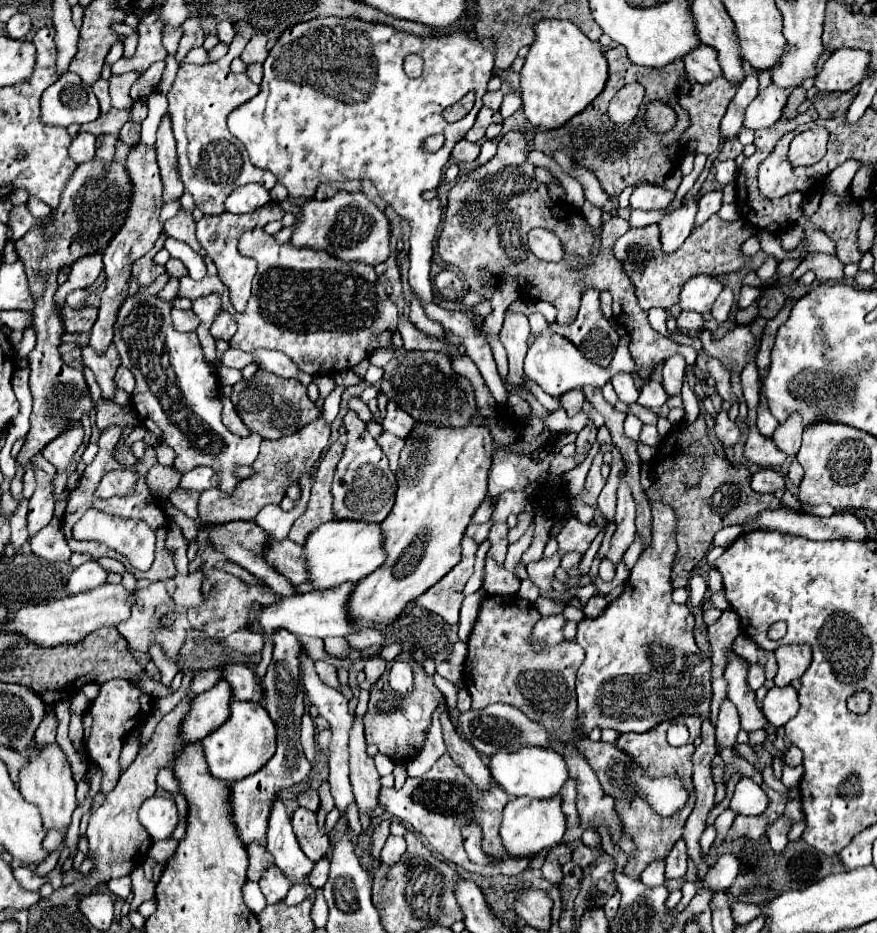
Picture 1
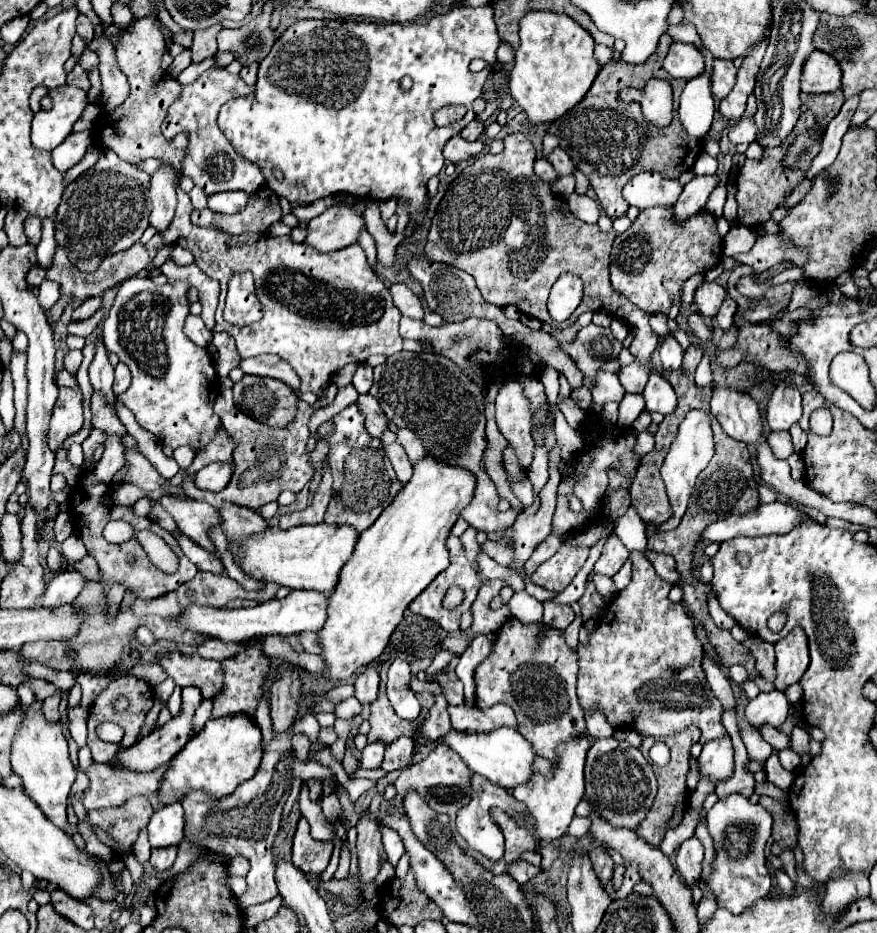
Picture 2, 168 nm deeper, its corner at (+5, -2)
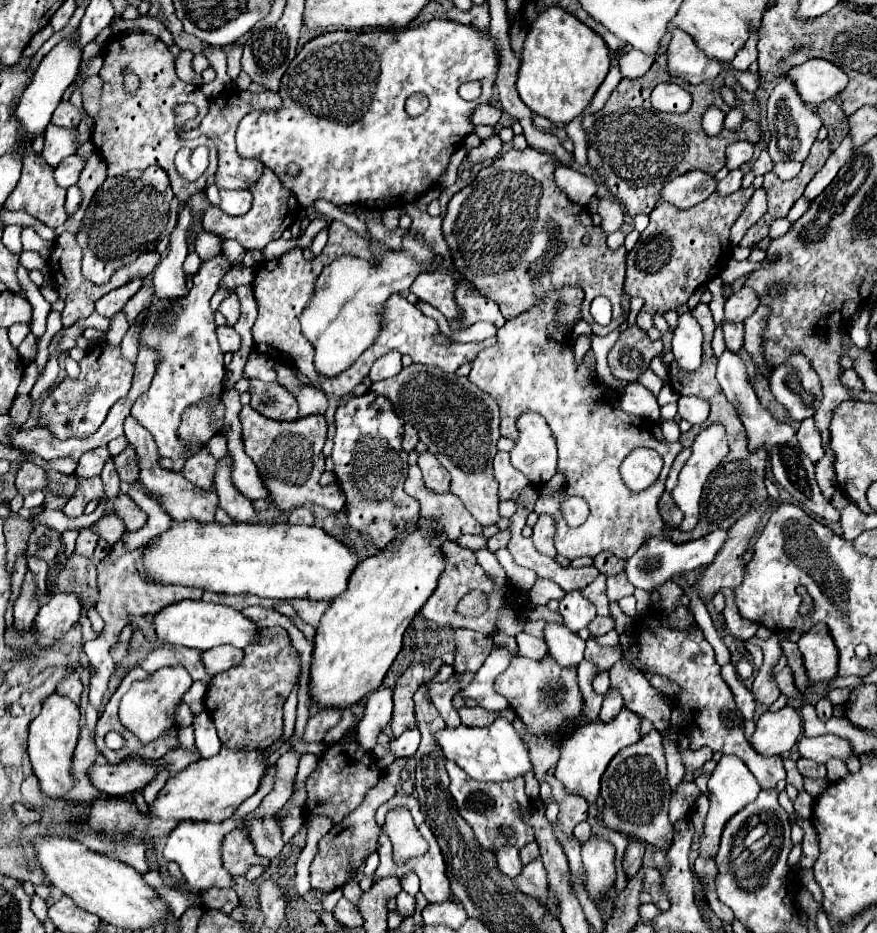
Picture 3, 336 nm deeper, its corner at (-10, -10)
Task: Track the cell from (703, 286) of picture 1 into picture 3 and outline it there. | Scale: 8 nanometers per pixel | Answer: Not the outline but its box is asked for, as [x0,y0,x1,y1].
[725,288,759,322]

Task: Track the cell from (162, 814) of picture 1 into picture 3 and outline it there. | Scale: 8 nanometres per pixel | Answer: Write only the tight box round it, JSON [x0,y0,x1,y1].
[163,764,277,894]

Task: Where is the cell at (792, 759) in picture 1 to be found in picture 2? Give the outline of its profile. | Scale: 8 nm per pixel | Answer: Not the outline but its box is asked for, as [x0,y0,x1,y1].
[778,750,800,772]

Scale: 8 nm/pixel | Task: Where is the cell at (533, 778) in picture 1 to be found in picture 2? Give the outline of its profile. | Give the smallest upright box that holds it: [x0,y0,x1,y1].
[440,728,536,790]

